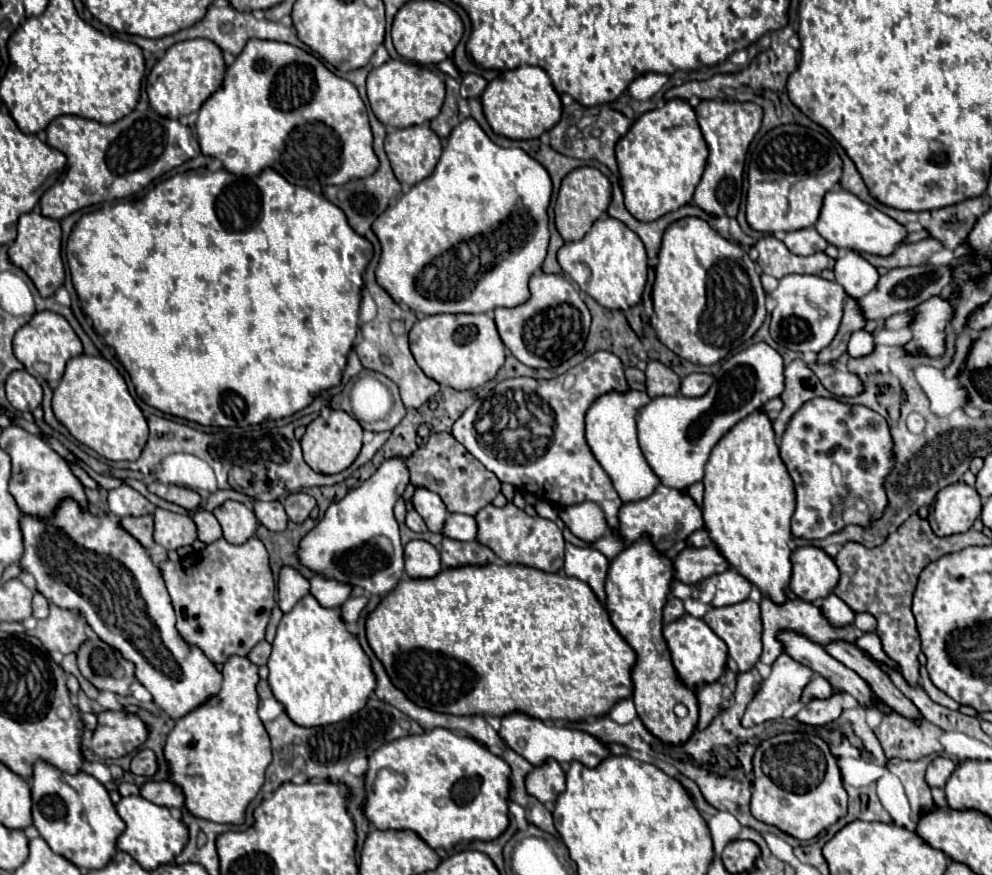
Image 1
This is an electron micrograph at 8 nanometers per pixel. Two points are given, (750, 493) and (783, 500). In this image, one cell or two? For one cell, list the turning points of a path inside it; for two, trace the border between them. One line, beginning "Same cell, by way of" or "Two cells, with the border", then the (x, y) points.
Same cell, by way of (767, 498)

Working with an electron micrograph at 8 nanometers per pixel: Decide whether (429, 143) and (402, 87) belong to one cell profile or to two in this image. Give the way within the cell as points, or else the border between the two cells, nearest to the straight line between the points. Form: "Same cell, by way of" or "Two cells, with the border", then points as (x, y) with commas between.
Two cells, with the border (388, 128), (408, 128), (410, 126), (422, 125), (426, 122), (429, 122)

